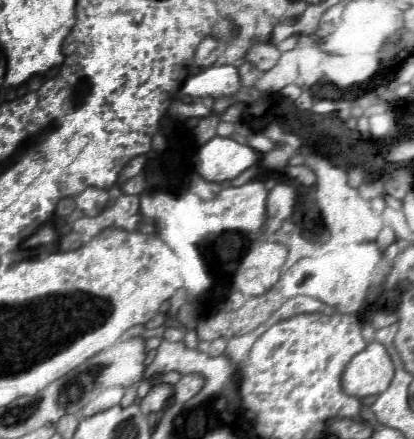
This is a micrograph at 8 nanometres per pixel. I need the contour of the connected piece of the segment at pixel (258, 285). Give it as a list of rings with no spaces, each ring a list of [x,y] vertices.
[[[263,241],[253,245],[235,273],[233,287],[245,297],[263,295],[279,281],[285,259],[287,249],[281,243]]]

